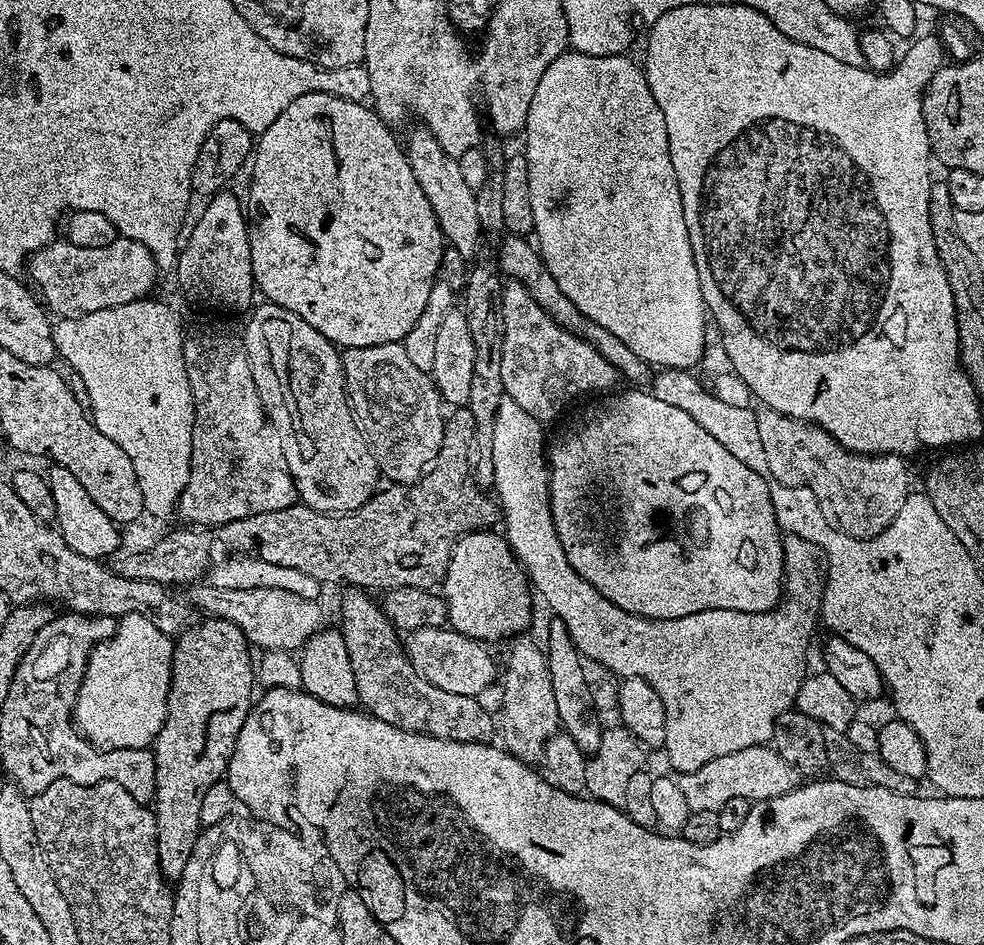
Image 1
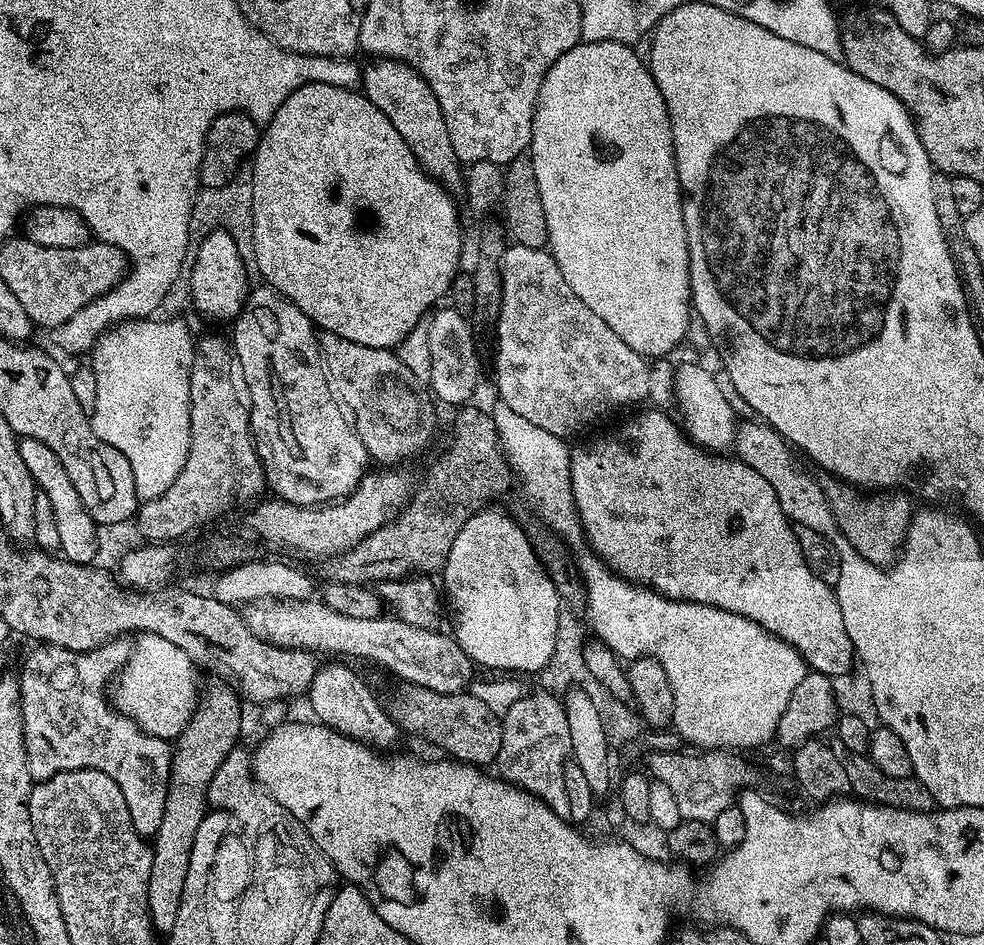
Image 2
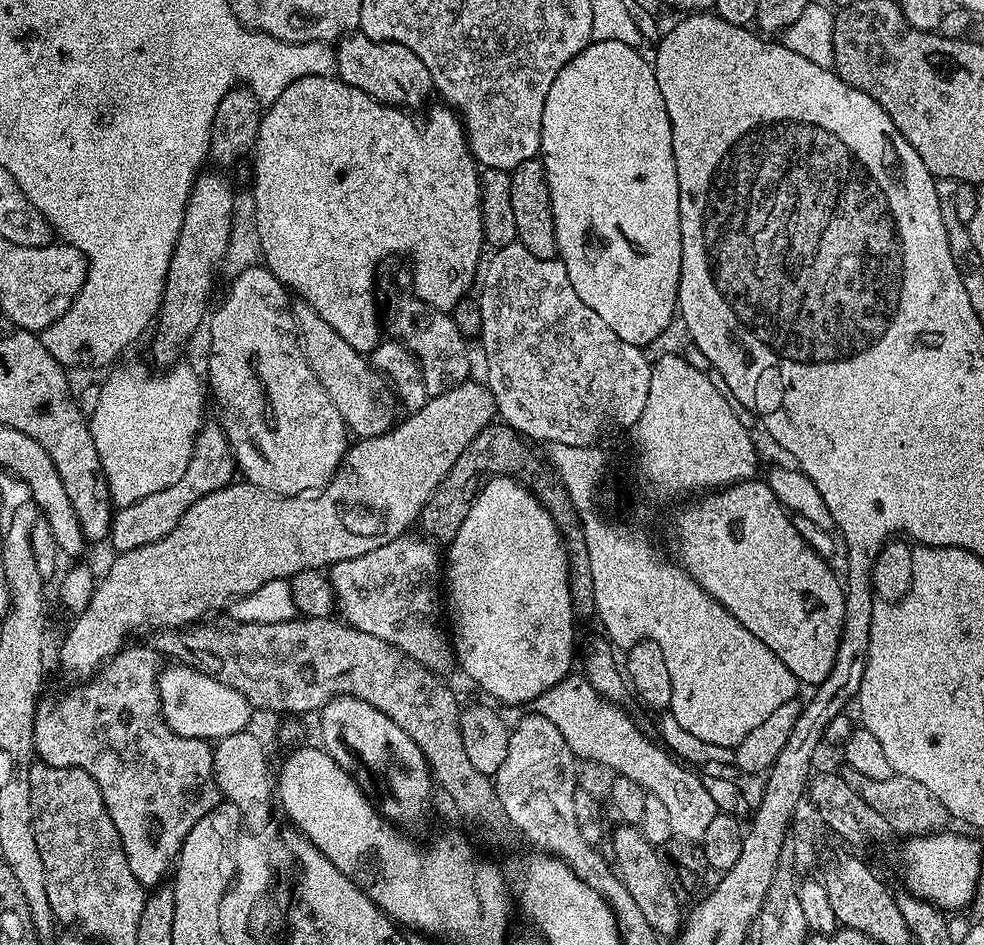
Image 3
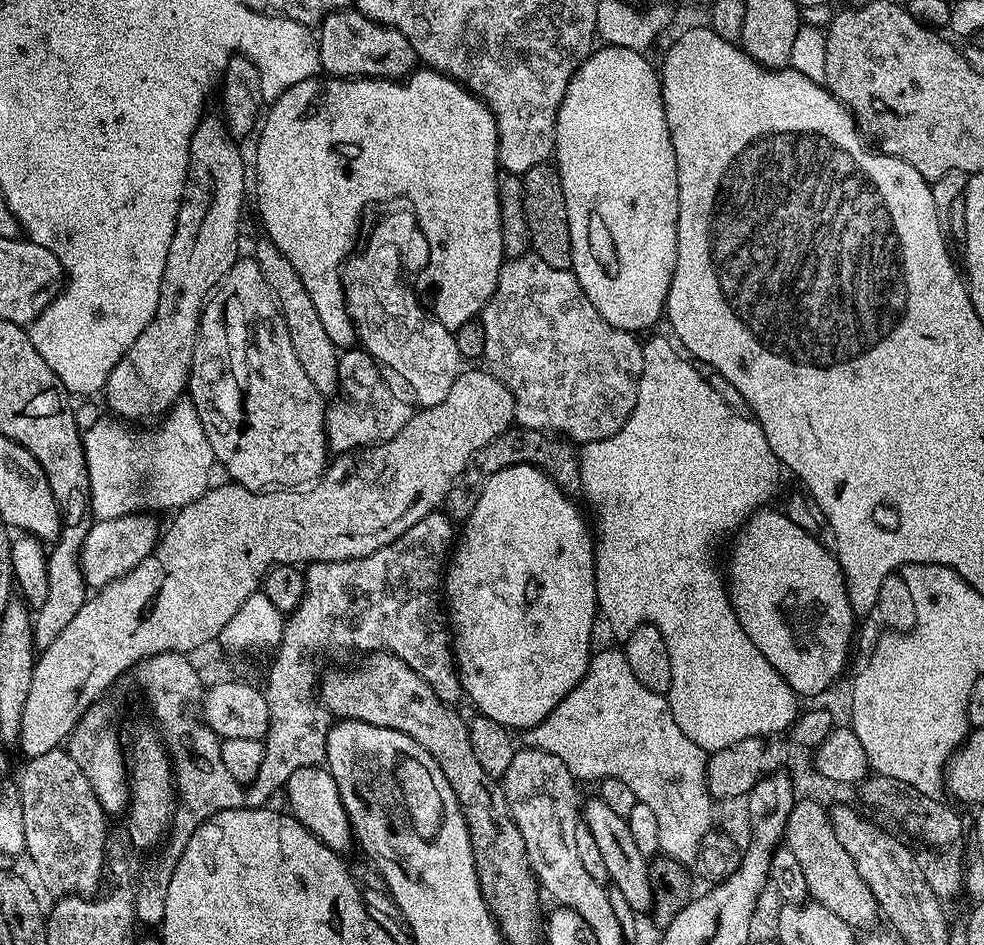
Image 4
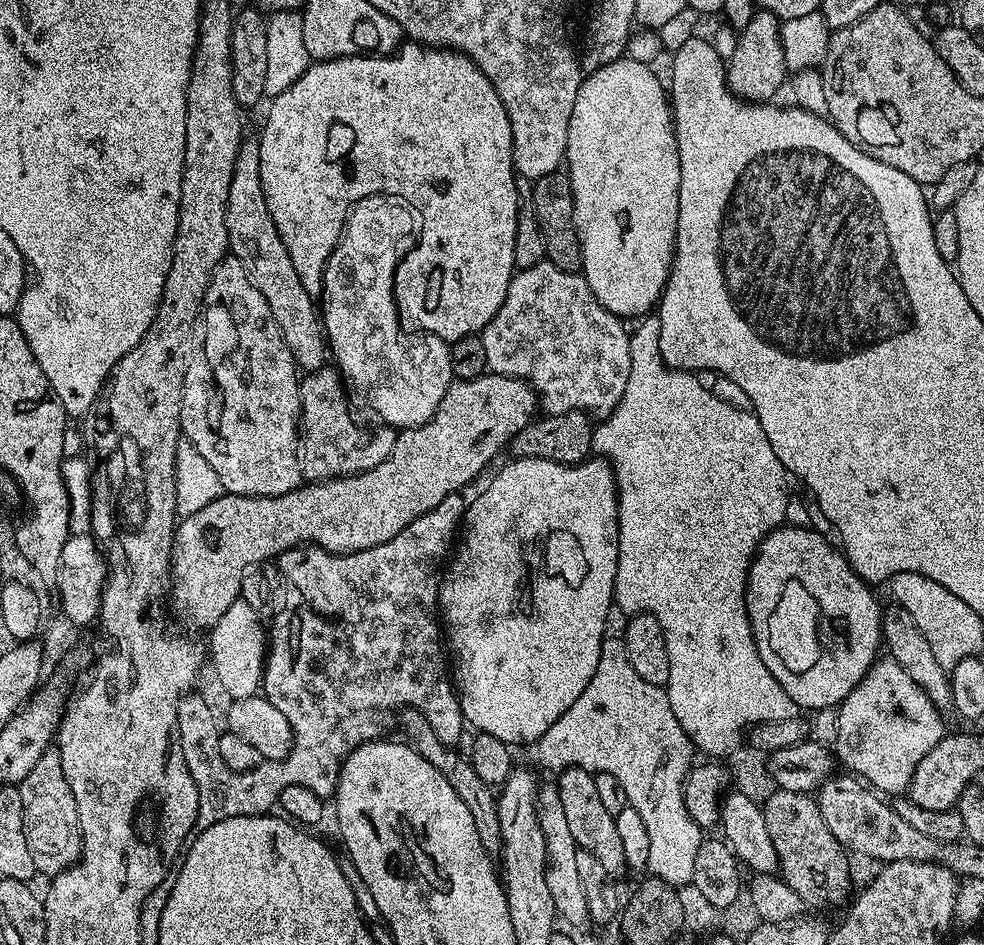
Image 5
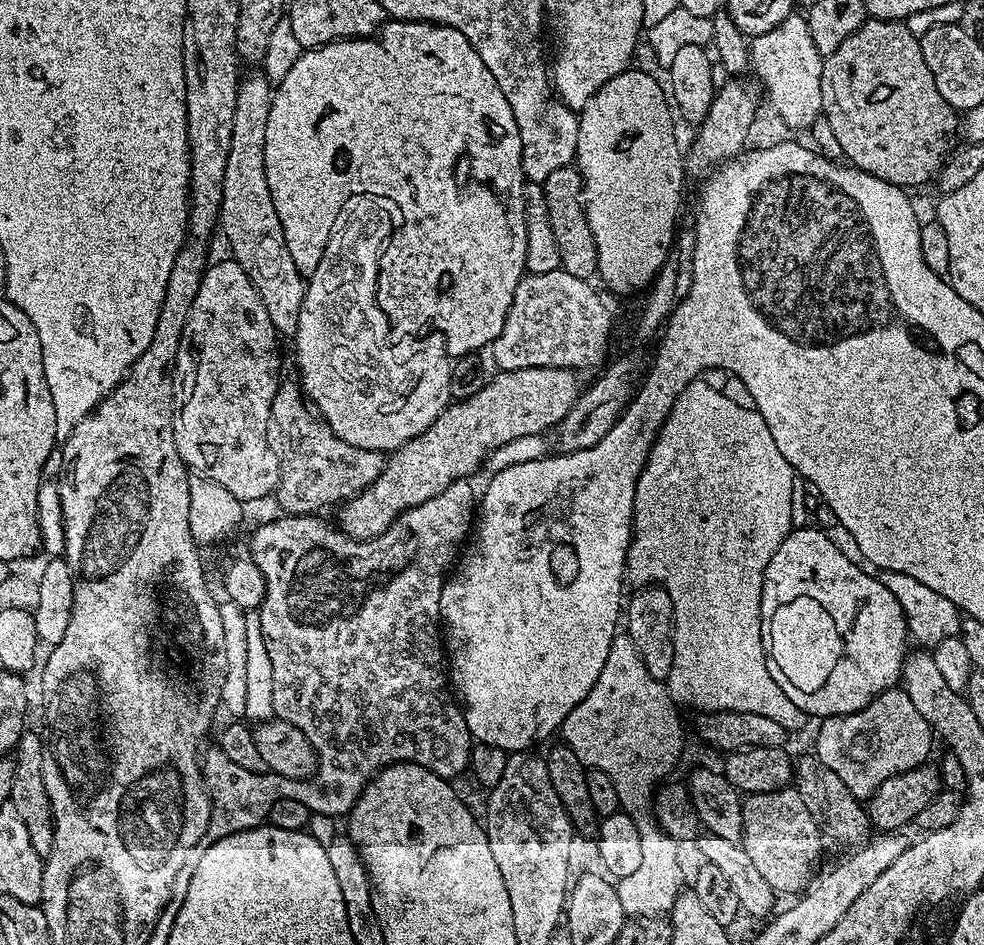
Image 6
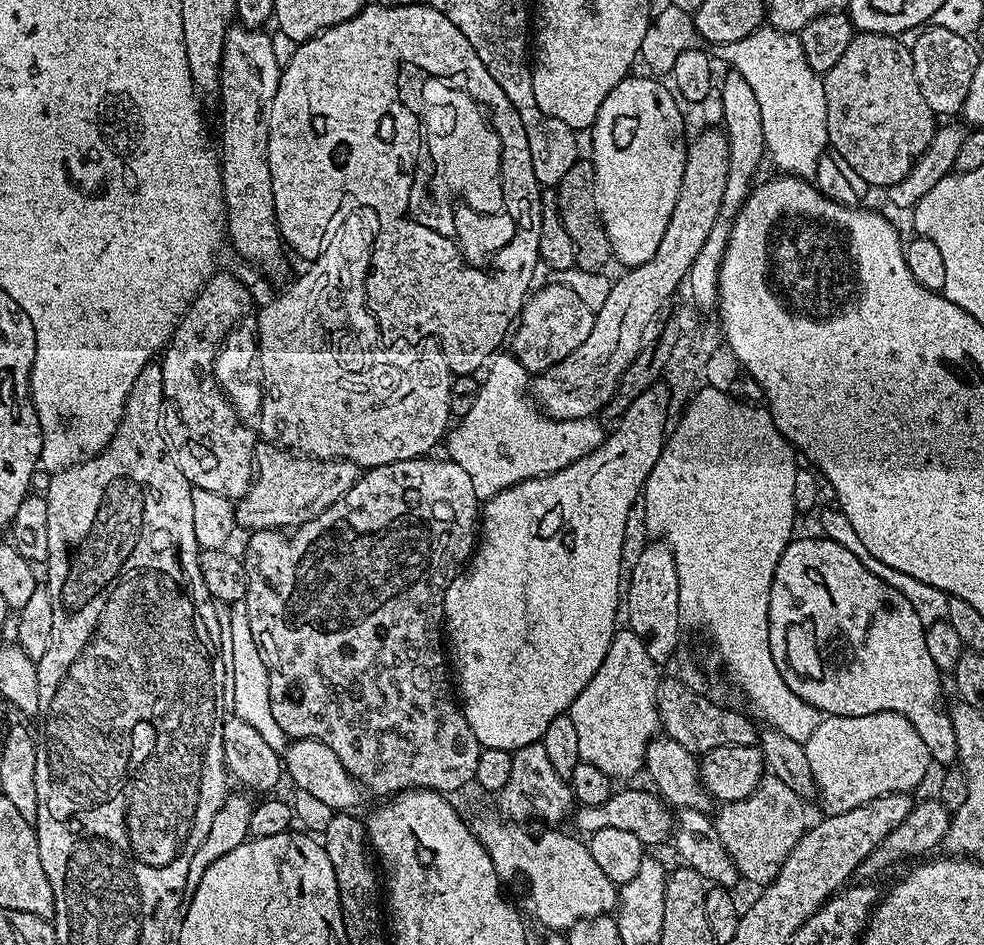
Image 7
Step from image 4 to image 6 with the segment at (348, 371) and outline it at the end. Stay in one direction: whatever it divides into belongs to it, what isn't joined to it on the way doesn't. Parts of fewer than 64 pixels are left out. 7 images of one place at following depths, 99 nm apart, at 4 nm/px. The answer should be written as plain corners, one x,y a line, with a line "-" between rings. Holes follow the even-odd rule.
281,383
272,403
272,418
284,439
284,449
278,452
280,481
274,496
280,499
285,513
306,516
319,513
319,508
339,505
369,488
378,474
382,474
386,456
382,452
362,450
342,442
342,438
333,434
323,416
312,407
303,391
292,384

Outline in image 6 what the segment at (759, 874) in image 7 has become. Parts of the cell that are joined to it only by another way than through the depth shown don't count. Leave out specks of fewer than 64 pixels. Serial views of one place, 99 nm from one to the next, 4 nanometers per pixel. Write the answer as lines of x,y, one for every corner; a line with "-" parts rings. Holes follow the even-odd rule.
789,786
773,792
751,793
743,801
743,805
742,843
746,854
750,854
754,861
758,874
762,874
766,882
770,882
773,892
777,894
785,892
786,895
795,897
803,893
817,875
816,863
824,852
825,840
820,825
816,823
810,810
806,810
806,802
802,802
795,787

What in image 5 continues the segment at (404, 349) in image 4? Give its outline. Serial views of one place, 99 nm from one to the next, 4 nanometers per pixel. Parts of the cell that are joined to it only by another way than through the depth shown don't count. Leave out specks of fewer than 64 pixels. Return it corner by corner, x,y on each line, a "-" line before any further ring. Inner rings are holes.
379,192
373,196
364,196
352,209
348,211
348,217
344,223
344,229
340,235
340,240
334,246
334,250
330,254
330,258
326,262
326,270
324,271
324,291
322,293
322,323
324,326
324,335
326,337
327,347
330,349
330,356
334,361
335,367
342,373
343,379
346,381
347,387
353,393
364,396
364,400
381,416
383,423
388,426
395,426
397,429
416,428
420,424
425,424
427,420
434,414
434,410
442,402
444,390
452,382
448,378
448,356
446,350
442,346
442,342
438,342
436,338
428,338
428,358
408,358
404,354
404,348
400,348
400,344
396,344
396,318
393,316
392,297
395,296
395,270
400,265
400,257
403,253
409,252
412,245
416,243
417,229
420,226
420,218
418,210
403,201
402,198
396,196
387,196

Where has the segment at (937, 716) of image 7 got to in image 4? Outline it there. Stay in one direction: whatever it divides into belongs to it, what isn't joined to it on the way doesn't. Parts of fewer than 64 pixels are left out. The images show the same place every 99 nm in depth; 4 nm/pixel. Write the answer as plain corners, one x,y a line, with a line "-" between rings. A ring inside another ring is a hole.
765,506
744,523
731,541
728,572
726,568
728,597
742,630
746,630
750,642
762,650
762,658
778,670
781,678
800,698
826,691
843,674
858,623
858,617
850,606
844,572
836,561
833,549
823,548
816,540
815,535
802,530
783,511
775,512
772,506

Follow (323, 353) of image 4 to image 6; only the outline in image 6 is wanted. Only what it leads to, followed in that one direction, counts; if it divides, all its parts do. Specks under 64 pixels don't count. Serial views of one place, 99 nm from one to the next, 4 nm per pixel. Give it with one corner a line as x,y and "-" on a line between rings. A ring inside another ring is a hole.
245,75
236,91
234,130
230,154
226,158
226,178
222,182
218,228
221,233
224,231
224,240
232,251
229,252
231,259
246,270
254,290
258,290
262,306
266,306
266,314
270,314
270,322
277,333
292,338
296,335
306,280
298,266
294,266
290,250
286,250
282,222
278,222
278,210
274,210
274,198
270,198
270,182
266,182
266,118
270,118
274,88
269,77
264,76

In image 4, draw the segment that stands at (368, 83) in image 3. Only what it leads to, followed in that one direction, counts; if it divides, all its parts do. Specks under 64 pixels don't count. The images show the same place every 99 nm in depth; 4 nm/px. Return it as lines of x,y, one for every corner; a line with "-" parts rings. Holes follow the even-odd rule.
355,10
331,12
318,25
318,54
321,69
332,78
398,80
415,72
416,51
398,30
374,22

